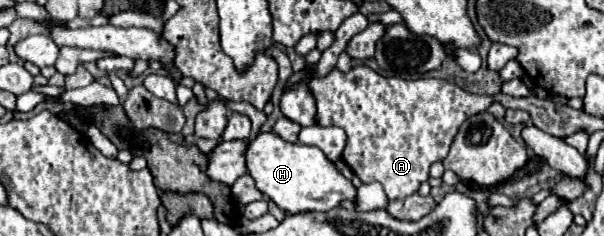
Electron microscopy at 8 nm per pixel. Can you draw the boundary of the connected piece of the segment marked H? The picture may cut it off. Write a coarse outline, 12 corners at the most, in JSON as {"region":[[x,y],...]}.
{"region":[[260,131],[246,147],[256,189],[286,213],[354,199],[318,147]]}

